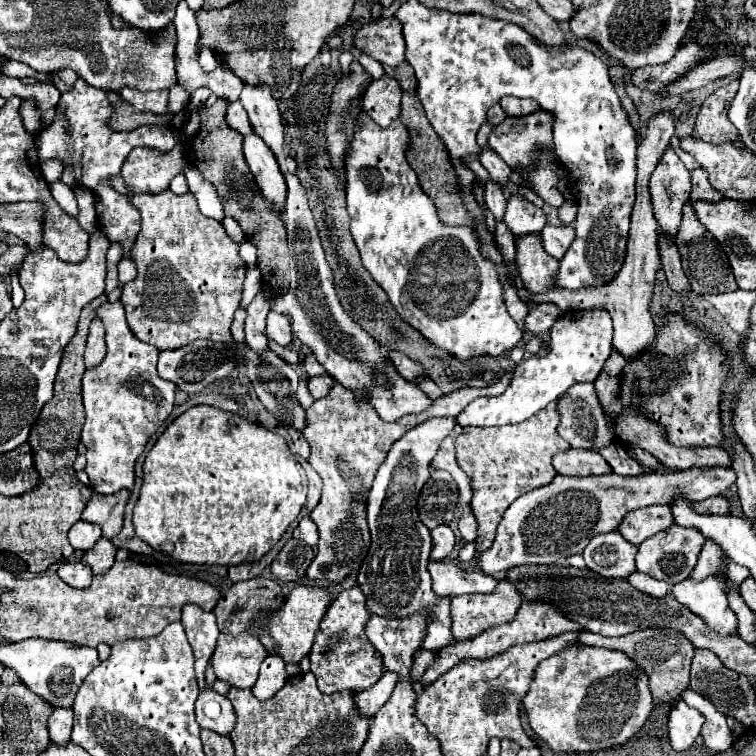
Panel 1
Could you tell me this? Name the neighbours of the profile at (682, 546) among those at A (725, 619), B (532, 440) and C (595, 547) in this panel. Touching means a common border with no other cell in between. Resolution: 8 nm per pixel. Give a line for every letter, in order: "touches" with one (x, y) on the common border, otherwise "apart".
A: touches (680, 581)
B: apart
C: touches (634, 559)

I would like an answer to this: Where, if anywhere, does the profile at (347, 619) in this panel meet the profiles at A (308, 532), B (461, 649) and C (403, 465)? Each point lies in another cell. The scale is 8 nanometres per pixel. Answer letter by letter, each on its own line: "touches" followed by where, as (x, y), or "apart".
A: apart
B: apart
C: touches (366, 600)

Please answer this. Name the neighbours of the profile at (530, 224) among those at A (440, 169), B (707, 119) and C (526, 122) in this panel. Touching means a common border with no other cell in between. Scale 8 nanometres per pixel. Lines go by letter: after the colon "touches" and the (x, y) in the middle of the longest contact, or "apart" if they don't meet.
A: apart
B: apart
C: apart

